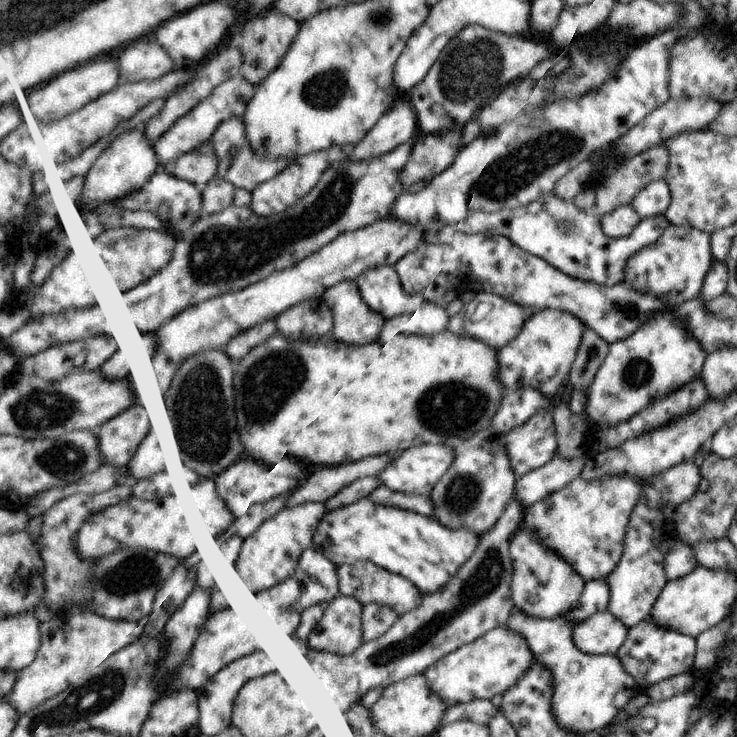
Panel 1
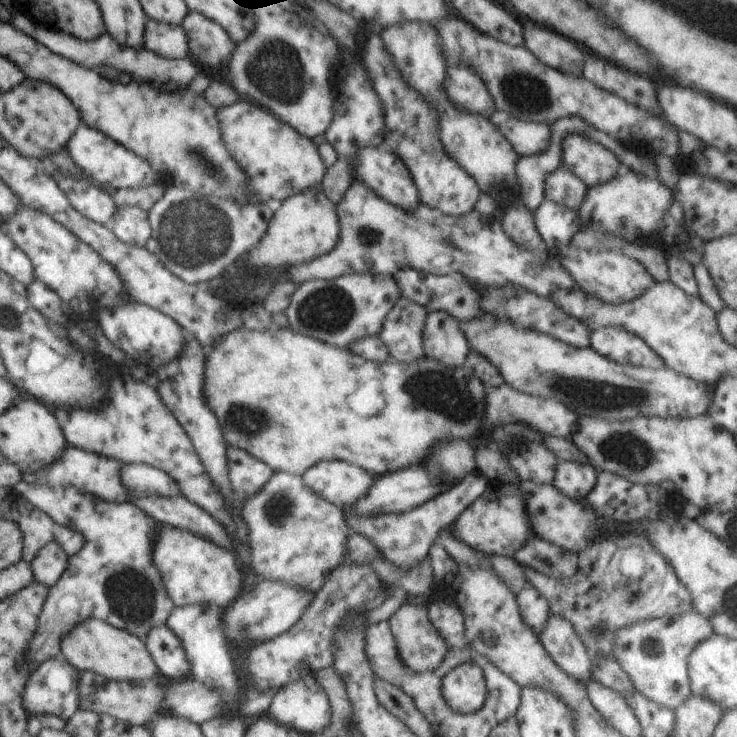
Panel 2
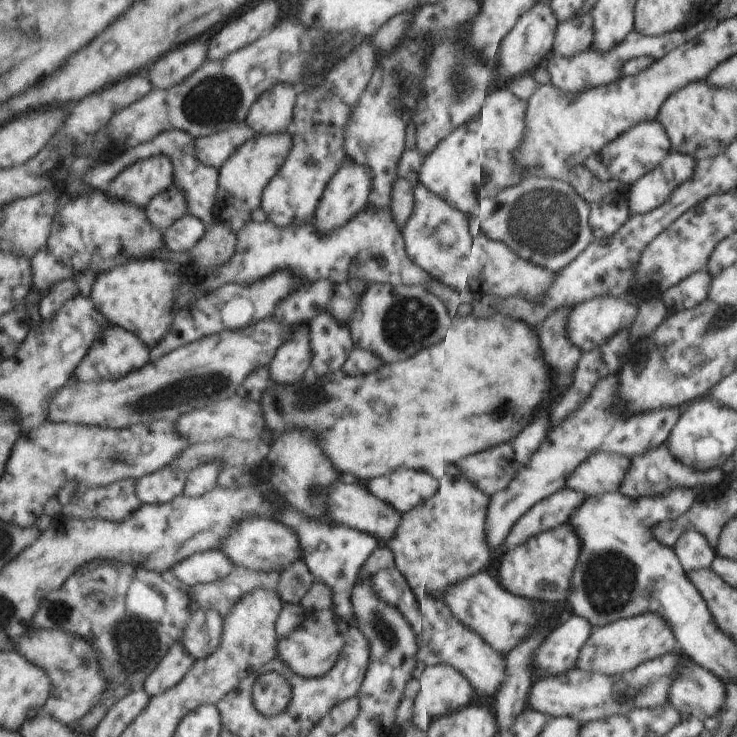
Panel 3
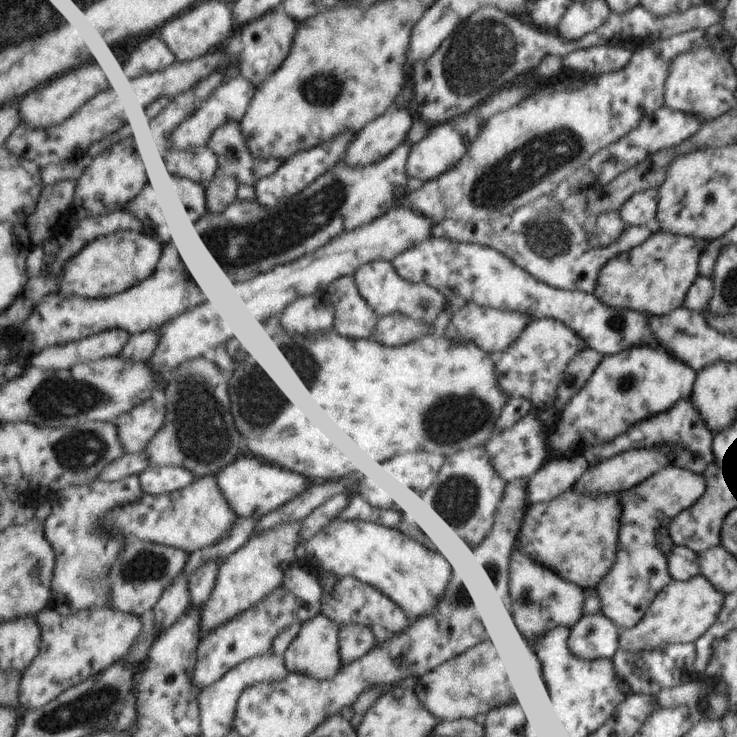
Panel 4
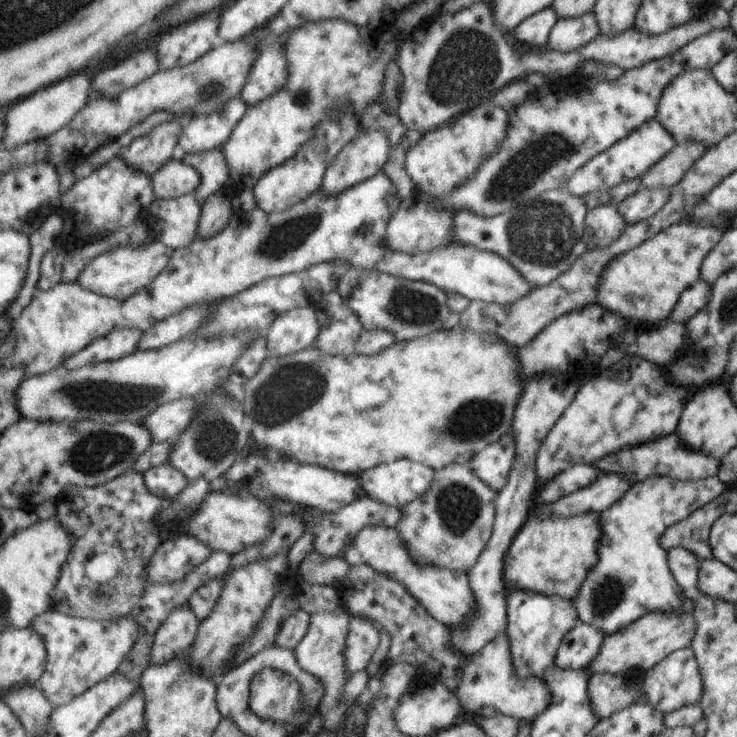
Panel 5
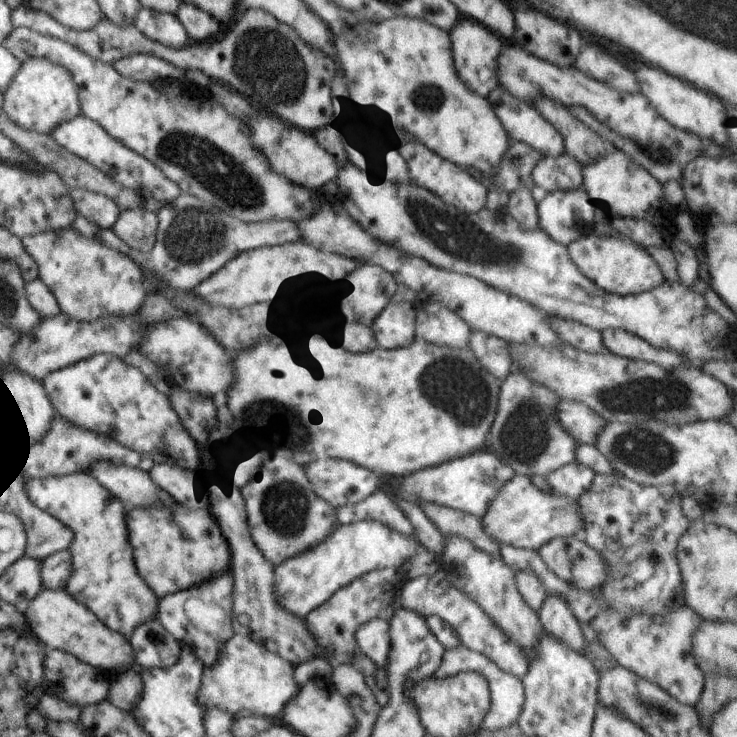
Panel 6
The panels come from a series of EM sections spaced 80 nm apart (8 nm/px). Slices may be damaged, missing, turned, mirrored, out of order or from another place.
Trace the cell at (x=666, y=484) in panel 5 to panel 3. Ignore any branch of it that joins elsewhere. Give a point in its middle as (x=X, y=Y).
(x=623, y=573)

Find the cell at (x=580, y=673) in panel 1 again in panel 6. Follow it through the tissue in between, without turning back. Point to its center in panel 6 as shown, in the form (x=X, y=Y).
(x=168, y=712)

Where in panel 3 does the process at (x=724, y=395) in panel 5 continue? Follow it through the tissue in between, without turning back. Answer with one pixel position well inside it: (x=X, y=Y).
(x=707, y=434)

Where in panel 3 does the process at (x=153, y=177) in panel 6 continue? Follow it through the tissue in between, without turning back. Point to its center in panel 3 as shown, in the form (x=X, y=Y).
(x=639, y=150)

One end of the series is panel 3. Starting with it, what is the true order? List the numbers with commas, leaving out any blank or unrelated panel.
3, 2, 5, 6, 4, 1

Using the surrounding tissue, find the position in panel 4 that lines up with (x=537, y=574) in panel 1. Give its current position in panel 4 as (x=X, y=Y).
(x=535, y=577)

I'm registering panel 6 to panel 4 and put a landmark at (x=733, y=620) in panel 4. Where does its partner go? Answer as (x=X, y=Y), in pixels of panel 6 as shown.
(x=14, y=628)

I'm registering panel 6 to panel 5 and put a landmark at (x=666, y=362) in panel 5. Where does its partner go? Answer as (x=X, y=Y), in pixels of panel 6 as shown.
(x=70, y=362)

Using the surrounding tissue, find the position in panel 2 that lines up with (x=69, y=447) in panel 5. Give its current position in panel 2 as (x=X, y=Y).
(x=667, y=447)

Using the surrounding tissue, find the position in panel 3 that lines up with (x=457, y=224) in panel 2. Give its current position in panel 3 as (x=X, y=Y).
(x=278, y=233)

